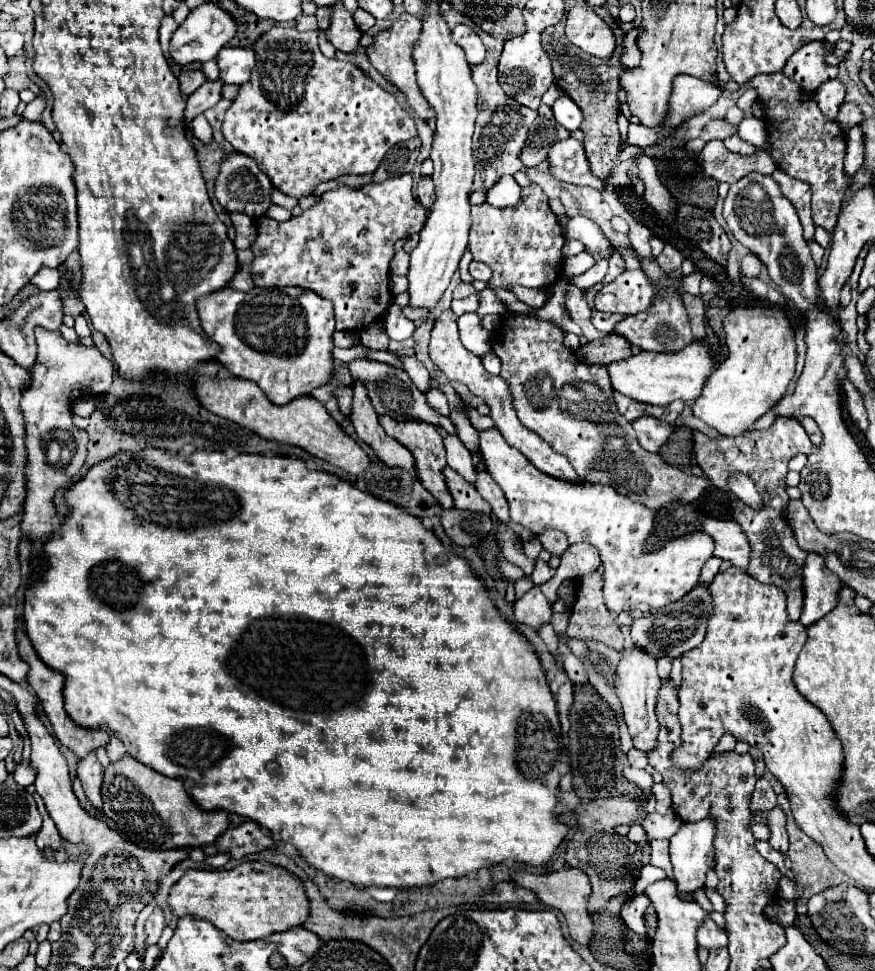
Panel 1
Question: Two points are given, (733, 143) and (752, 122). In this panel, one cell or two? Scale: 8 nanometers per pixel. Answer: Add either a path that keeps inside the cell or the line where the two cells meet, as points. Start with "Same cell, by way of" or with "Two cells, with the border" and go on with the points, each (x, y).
Two cells, with the border (737, 132), (738, 135), (740, 135), (740, 137), (744, 141), (754, 144), (759, 150)

